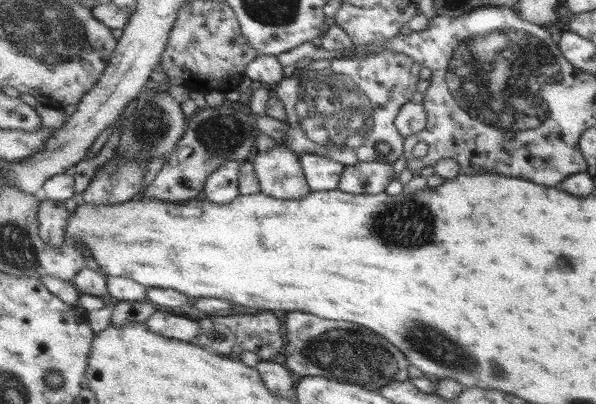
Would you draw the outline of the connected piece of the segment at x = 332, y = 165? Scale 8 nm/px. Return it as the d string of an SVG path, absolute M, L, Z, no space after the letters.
M306 152L300 156L302 168L310 188L314 191L330 191L339 188L345 165L328 156Z

